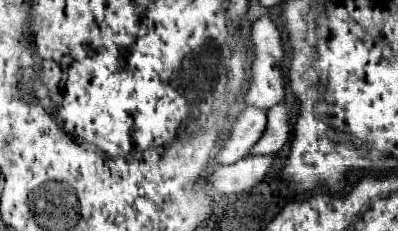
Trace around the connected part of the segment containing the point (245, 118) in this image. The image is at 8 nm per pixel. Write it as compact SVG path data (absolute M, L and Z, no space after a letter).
M245 108L233 126L229 128L229 134L225 142L221 144L215 160L217 164L233 164L249 154L253 144L259 140L267 124L267 112L257 108Z

